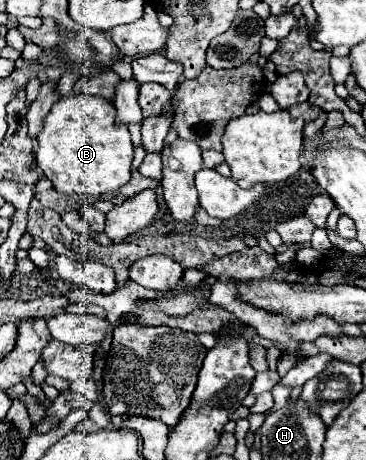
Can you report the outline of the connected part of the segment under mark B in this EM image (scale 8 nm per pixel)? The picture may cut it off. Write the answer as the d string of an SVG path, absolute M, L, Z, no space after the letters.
M73 94L57 100L45 116L45 126L37 136L35 160L59 194L117 194L131 180L131 134L127 126L117 124L117 114L109 100Z

